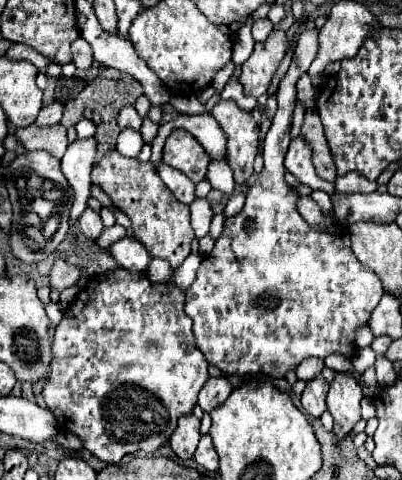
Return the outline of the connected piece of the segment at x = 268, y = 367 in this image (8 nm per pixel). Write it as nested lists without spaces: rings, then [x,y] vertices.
[[[303,31],[297,39],[295,59],[291,61],[291,67],[277,89],[279,109],[273,117],[261,151],[265,167],[255,185],[249,189],[245,207],[235,217],[225,221],[221,237],[215,241],[213,251],[203,257],[197,279],[185,293],[185,313],[193,319],[197,347],[205,355],[207,363],[219,367],[225,375],[265,373],[271,377],[285,377],[289,369],[295,369],[307,357],[325,359],[331,353],[355,353],[355,329],[369,321],[371,311],[383,295],[379,277],[361,265],[353,255],[349,227],[337,223],[327,231],[311,229],[297,211],[297,189],[285,181],[283,159],[291,141],[291,115],[297,97],[295,83],[303,73],[307,73],[317,51],[319,31]]]

